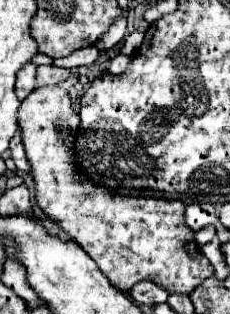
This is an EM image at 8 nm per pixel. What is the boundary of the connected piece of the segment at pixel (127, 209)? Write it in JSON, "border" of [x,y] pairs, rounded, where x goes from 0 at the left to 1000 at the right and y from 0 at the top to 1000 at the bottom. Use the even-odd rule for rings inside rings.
{"border":[[[252,274],[139,287],[78,350],[78,395],[157,580],[165,656],[209,694],[261,707],[313,764],[409,822],[496,917],[548,930],[600,892],[687,892],[739,936],[826,936],[930,854],[887,815],[809,815],[791,790],[843,752],[800,707],[800,650],[678,624],[504,624],[461,611],[461,599],[409,592],[374,561],[348,561],[322,522],[339,382],[304,338],[304,299]]]}

